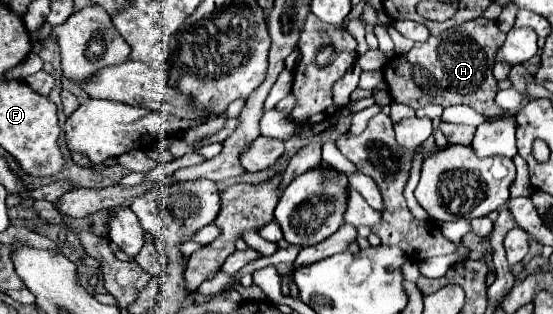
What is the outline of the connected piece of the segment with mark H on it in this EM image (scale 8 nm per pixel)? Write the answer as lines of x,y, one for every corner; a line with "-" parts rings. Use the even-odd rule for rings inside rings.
476,18
440,36
430,36
424,42
416,42
408,54
394,56
386,62
386,86
396,102
408,104
414,110
426,104
440,104
442,108
466,104
488,118
504,116
506,110
494,102
498,94
498,80
492,74
494,56
504,38
506,34
498,28
498,24
486,18

